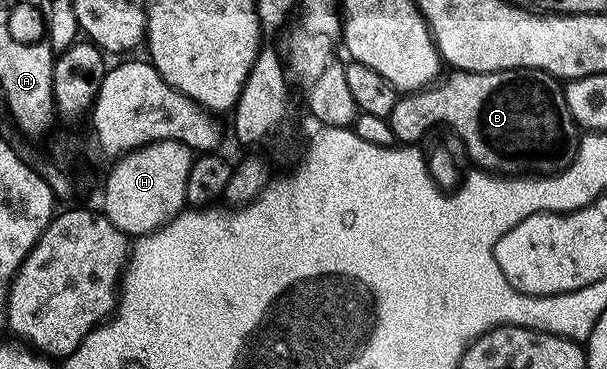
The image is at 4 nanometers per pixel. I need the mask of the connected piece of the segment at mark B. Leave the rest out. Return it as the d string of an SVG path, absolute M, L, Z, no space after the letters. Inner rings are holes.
M459 70L448 74L421 90L406 92L399 97L388 119L399 143L418 144L427 131L441 124L458 134L466 146L467 159L477 169L503 176L545 176L570 167L578 151L580 127L572 112L568 112L563 83L554 75L542 70Z

